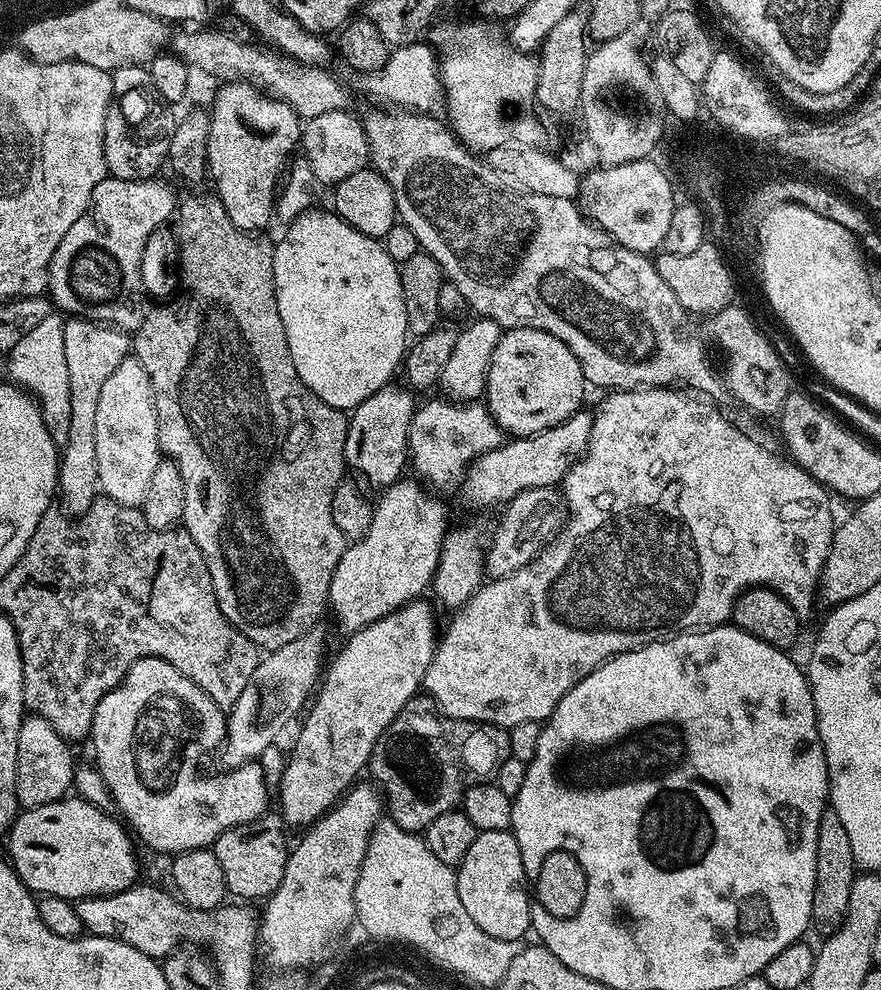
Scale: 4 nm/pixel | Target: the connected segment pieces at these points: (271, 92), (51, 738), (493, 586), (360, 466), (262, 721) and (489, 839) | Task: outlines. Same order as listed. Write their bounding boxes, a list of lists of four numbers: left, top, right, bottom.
[[171,32,349,121],[16,714,77,809],[423,387,834,729],[344,382,418,490],[222,626,325,769],[455,831,532,941]]

